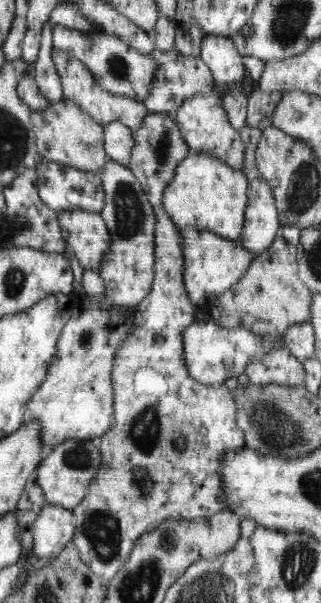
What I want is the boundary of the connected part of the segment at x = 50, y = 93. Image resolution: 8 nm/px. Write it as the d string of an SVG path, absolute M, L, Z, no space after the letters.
M48 19L43 23L41 37L40 50L36 59L37 69L33 73L34 80L37 82L39 91L47 100L52 102L61 101L65 98L61 78L57 73L53 58L51 58L52 26Z

